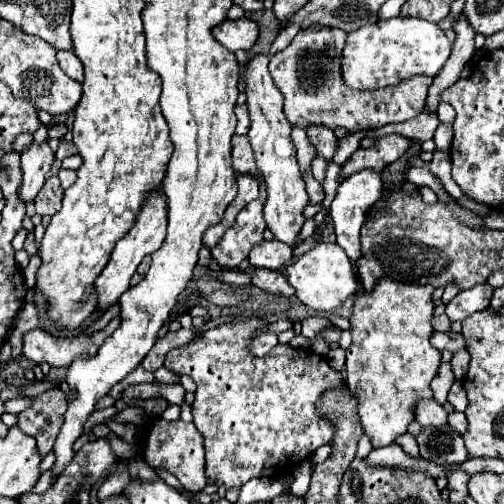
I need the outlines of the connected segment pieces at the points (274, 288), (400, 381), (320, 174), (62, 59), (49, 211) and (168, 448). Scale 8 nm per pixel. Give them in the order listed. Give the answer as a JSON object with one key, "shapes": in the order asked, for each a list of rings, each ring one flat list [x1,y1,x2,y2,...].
{"shapes":[[[256,269,252,277,252,285,268,291,268,293,282,293,282,295,292,295,294,287,286,283,286,277,280,275,278,271,266,271,266,269]],[[380,279,372,293,358,293,354,299,352,323,352,345,346,349,346,383,356,399,356,411,364,429,370,437,372,447,386,447,396,443,396,439,408,433,408,425,414,421,414,407,422,399,432,399,430,381,436,377,440,365,440,351,430,345,432,335,432,311,434,303,430,299,434,287,430,285,408,285,390,279]],[[316,157,314,159,314,165,312,165,312,175,314,175,314,179,318,181,318,183,324,183,324,177,326,177,326,167,328,167,328,161,324,159,324,157]],[[58,51,58,63,60,67,76,81,84,81,84,71,82,71,82,63,78,63,76,55,72,51]],[[52,175,46,179,44,187,40,189,40,193,36,195,34,199,34,205,36,205,36,213,38,215,56,215,60,211,60,203,62,203,62,195,64,191,60,189,60,179,58,175]],[[154,419,142,445,142,459,152,467,160,471,172,473,184,489,198,493,206,487,206,475,204,475,204,443,202,435,194,427,194,423,184,421,164,421]]]}

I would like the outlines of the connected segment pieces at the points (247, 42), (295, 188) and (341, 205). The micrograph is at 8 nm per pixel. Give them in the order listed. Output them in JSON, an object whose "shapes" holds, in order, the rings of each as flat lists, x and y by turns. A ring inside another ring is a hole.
{"shapes":[[[246,17,236,21,224,19,220,25,212,29,212,35,230,51,238,51,238,49,248,51,258,37,258,25]],[[262,53,254,55,254,59,250,59,246,63,242,79,246,83,244,93,248,97,246,105,248,105,250,121,252,121,248,137,250,137,250,145,254,149,258,171,264,177,266,187,268,187,268,199,264,205,264,219,276,239,294,247,300,239,300,229,306,221,304,207,308,205,308,193,306,193,306,185,300,175,298,163,296,163,296,147,290,137,292,125,284,117,282,93,278,91,278,87,274,85,272,77,270,77,266,55,262,55]],[[362,169,362,171,356,171,352,173,336,191,336,197,330,205,330,217,334,221,334,229,336,229,336,237,338,237,338,245,344,247,346,255,352,259,354,263,354,269,356,269,356,259,360,255,360,243,358,243,358,237,360,237,360,227,366,219,366,211,368,207,382,197,382,183,380,183,380,171,374,171,374,169]]]}

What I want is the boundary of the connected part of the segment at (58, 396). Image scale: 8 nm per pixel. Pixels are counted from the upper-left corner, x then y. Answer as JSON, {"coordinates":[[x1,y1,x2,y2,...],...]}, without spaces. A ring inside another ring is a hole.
{"coordinates":[[52,387,36,395,32,405,26,411,18,413,16,427,36,439,40,457,52,451,54,439,64,423,64,413,66,413,66,393,60,387]]}

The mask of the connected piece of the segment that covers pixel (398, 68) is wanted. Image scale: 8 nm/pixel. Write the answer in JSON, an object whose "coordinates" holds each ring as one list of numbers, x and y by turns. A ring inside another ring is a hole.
{"coordinates":[[394,17,378,21,348,35,342,59,342,77,346,85,354,89,394,87,402,79,414,75,438,75,450,57,450,49,452,43,446,39,444,31,426,19]]}

